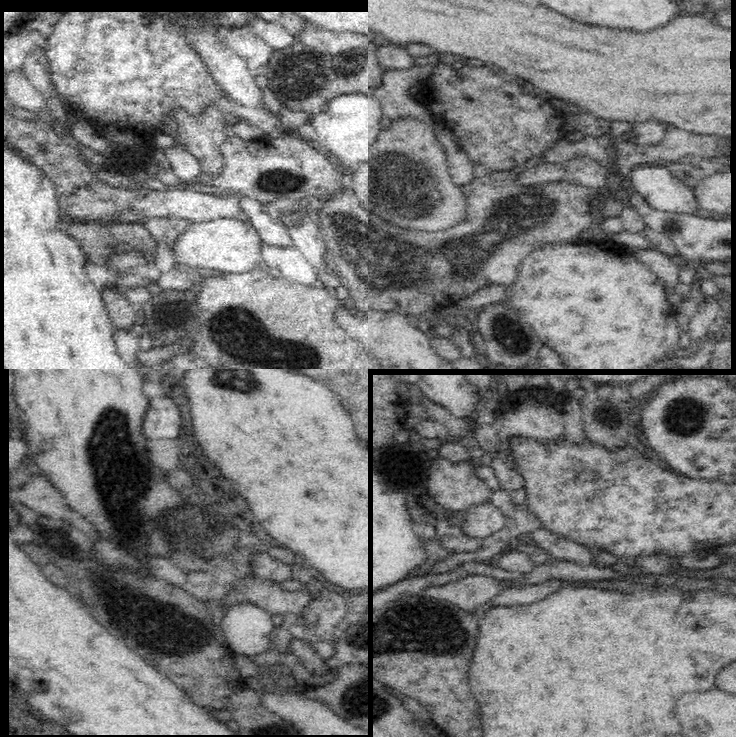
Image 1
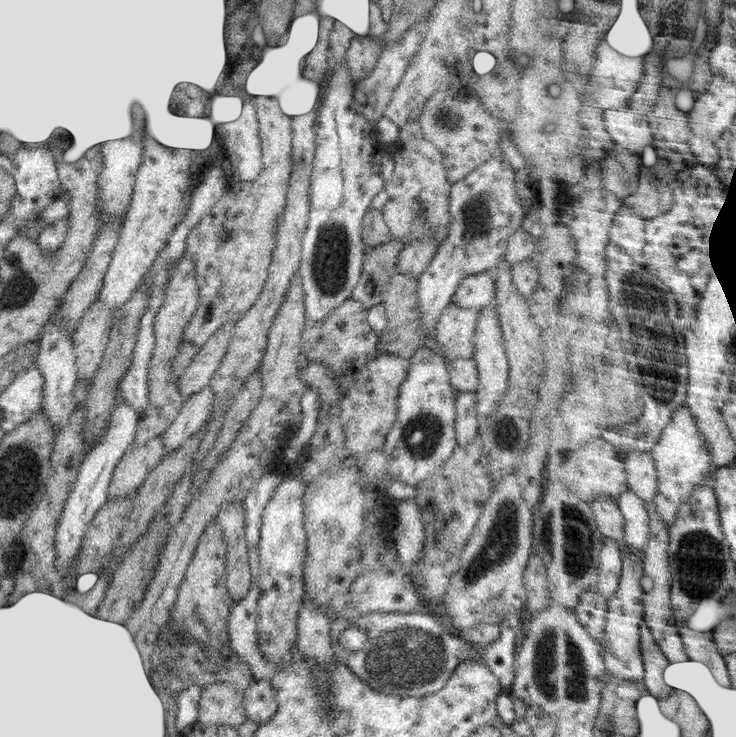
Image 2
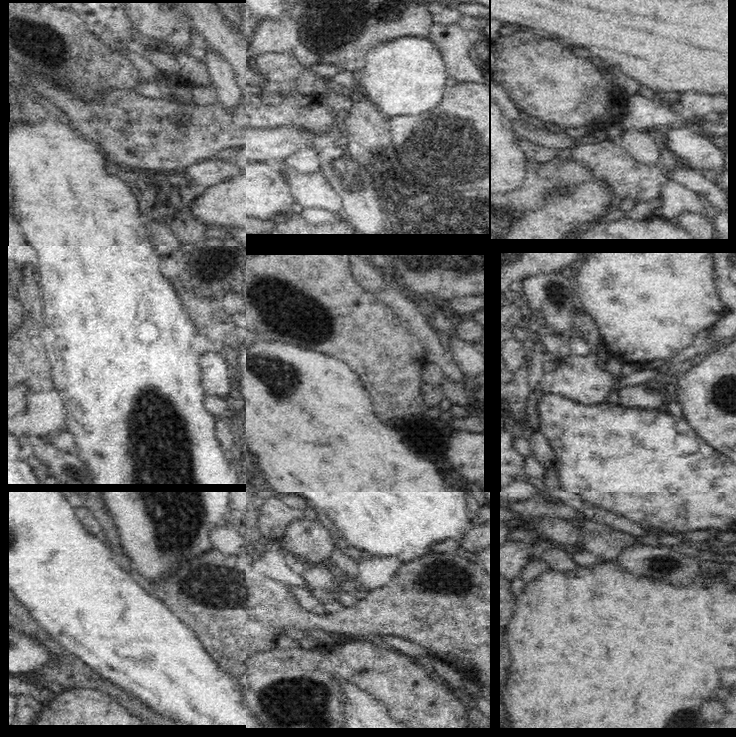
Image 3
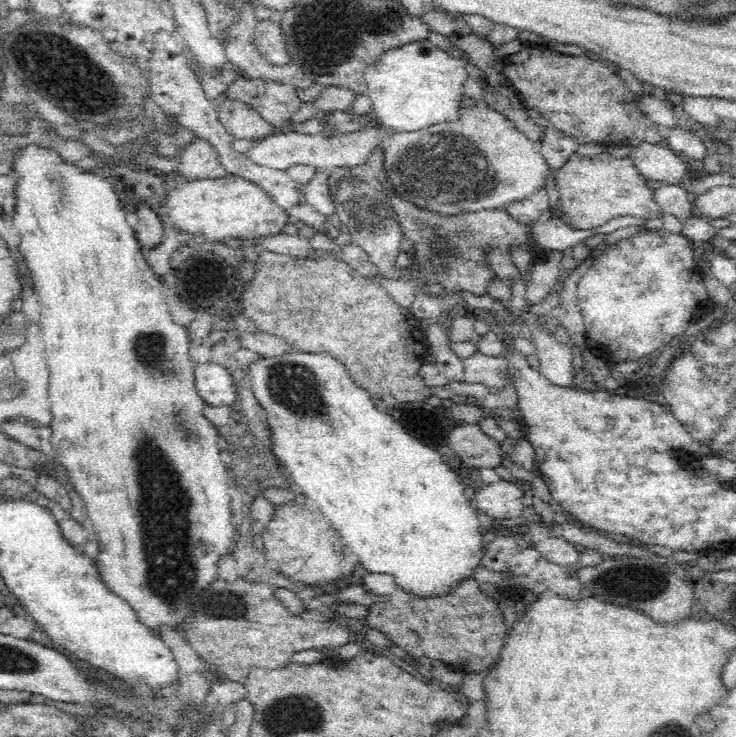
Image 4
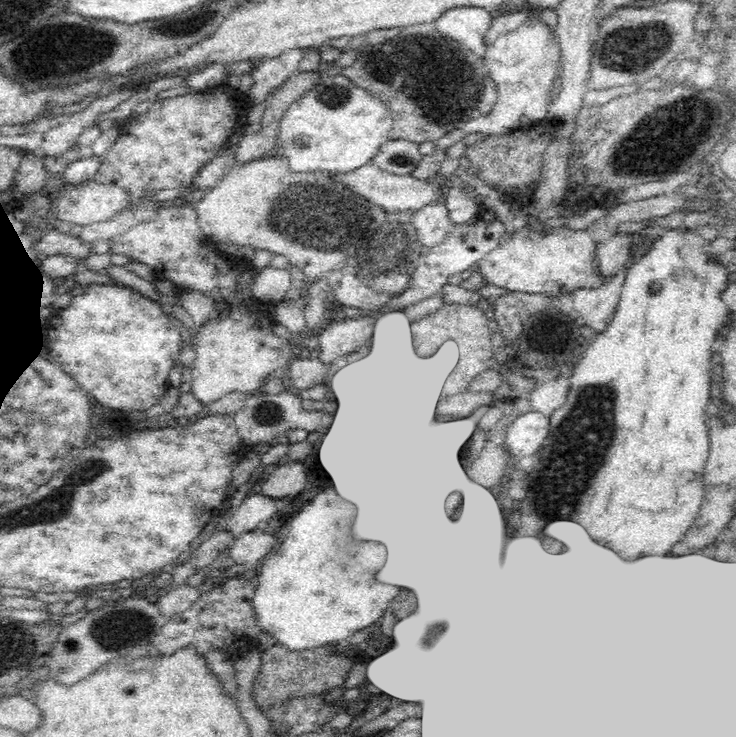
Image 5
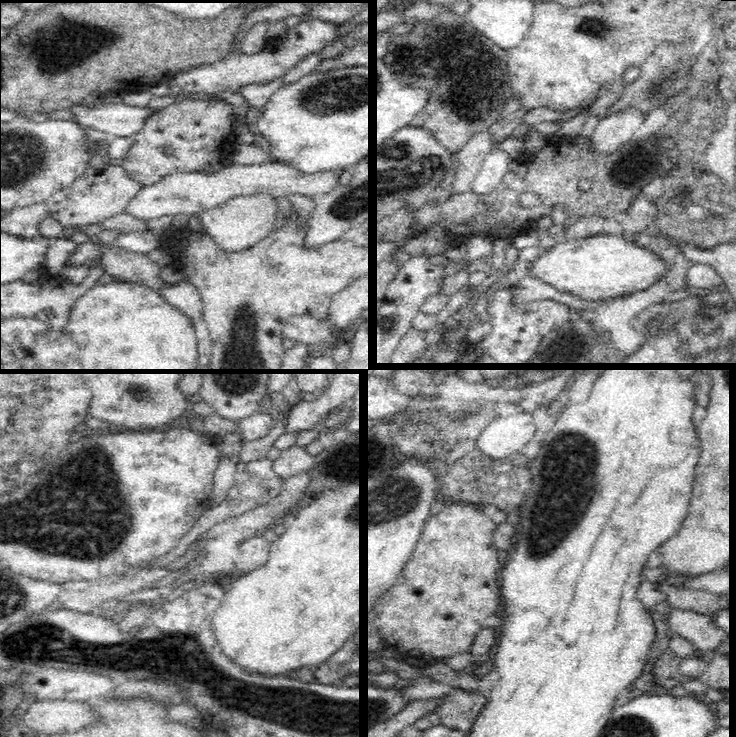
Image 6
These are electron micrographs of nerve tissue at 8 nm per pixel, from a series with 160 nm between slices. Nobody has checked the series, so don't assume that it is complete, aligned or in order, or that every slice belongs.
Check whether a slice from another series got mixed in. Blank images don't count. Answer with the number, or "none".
2

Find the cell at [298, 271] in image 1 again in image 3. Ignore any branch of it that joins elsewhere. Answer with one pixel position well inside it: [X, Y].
[313, 191]

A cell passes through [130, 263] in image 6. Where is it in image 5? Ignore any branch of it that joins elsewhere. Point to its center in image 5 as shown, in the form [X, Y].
[52, 244]

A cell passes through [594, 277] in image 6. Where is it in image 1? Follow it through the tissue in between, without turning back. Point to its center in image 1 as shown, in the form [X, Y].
[228, 245]

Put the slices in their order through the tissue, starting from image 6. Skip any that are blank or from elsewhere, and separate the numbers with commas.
6, 5, 4, 3, 1

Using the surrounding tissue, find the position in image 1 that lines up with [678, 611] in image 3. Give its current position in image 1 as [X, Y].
[642, 649]

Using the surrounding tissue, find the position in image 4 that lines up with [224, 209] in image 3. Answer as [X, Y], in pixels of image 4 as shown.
[215, 207]

